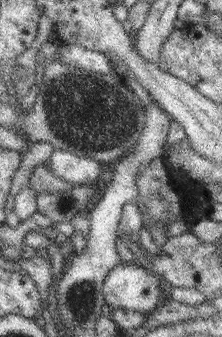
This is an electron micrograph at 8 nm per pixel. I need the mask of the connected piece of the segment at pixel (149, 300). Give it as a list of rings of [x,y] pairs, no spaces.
[[[127,262],[119,263],[107,273],[102,288],[104,301],[111,308],[144,314],[160,306],[161,292],[157,277],[145,267]]]

